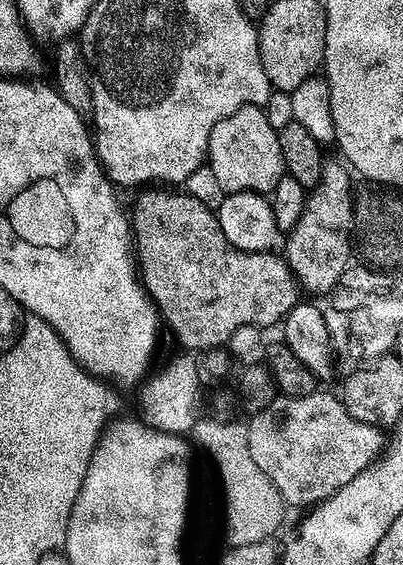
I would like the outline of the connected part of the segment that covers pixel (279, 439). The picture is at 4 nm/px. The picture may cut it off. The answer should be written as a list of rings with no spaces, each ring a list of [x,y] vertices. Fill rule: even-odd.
[[[313,390],[308,396],[277,396],[267,407],[249,415],[245,423],[248,452],[253,463],[279,490],[287,507],[321,504],[348,480],[356,480],[384,448],[384,434],[379,427],[356,420],[337,393]]]

